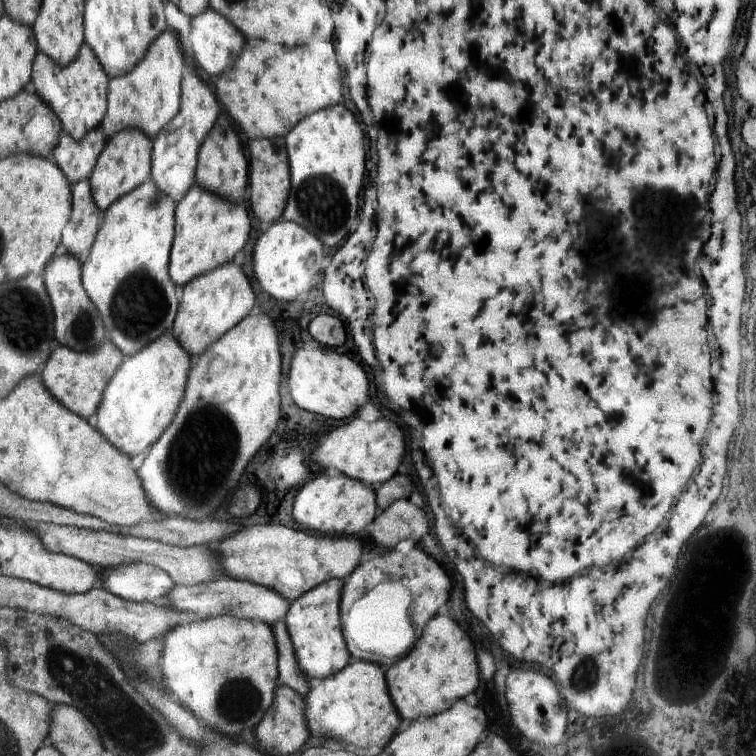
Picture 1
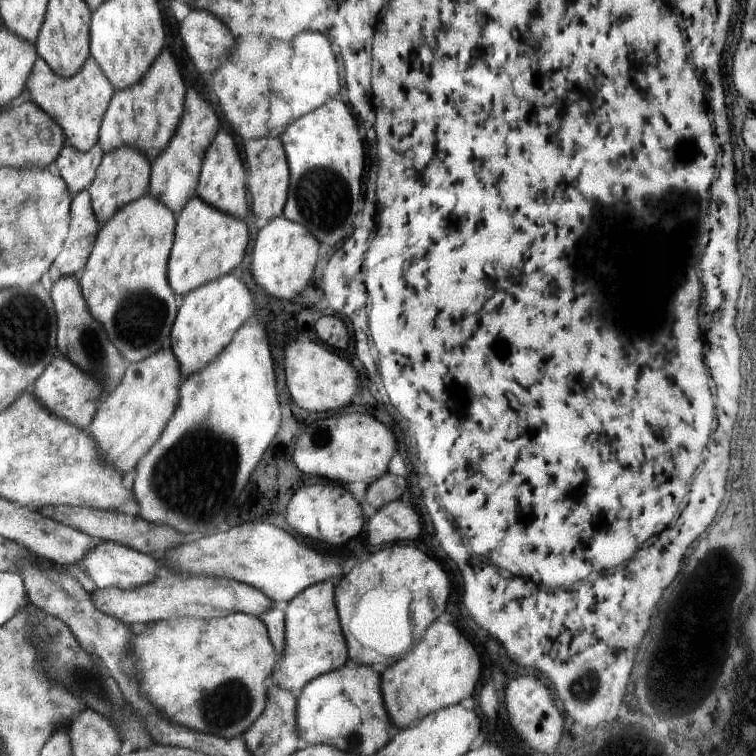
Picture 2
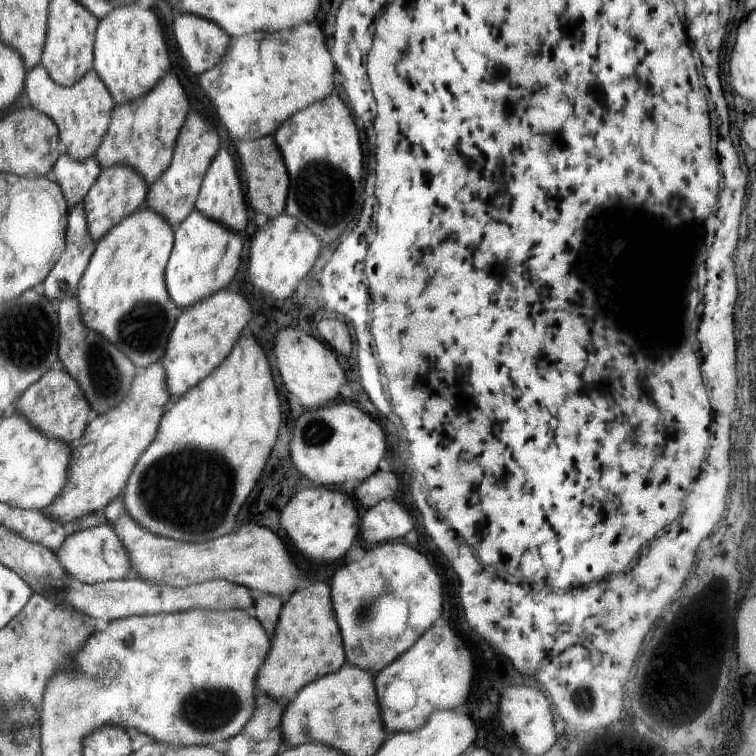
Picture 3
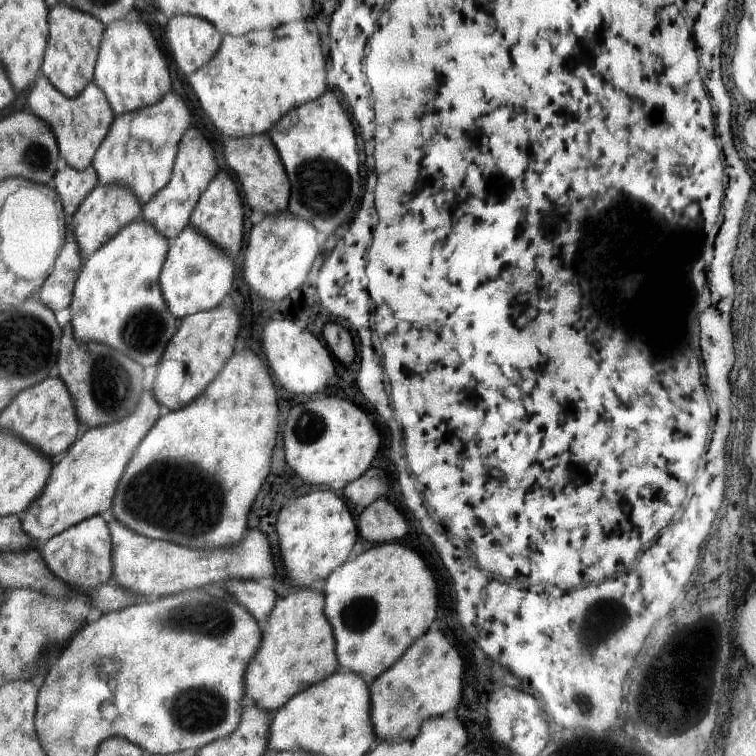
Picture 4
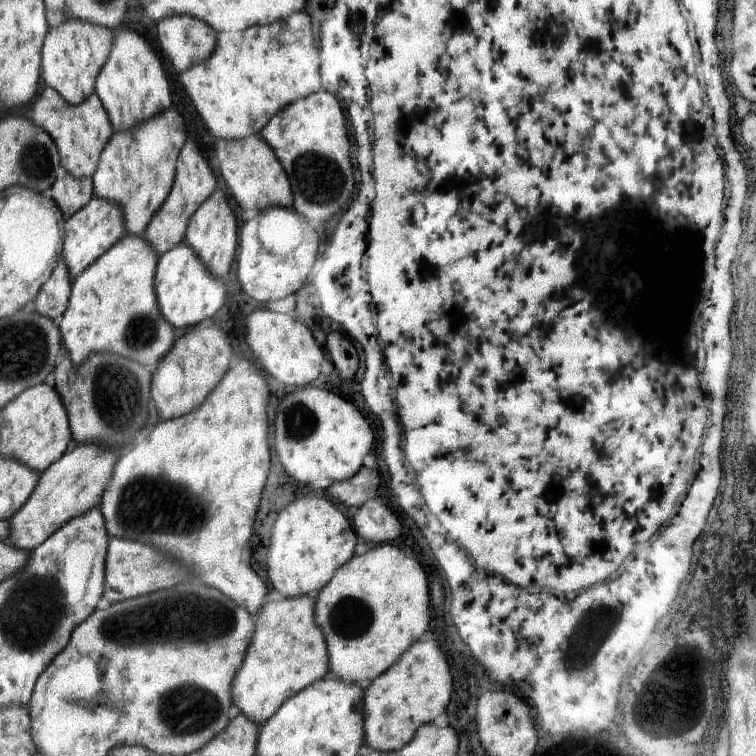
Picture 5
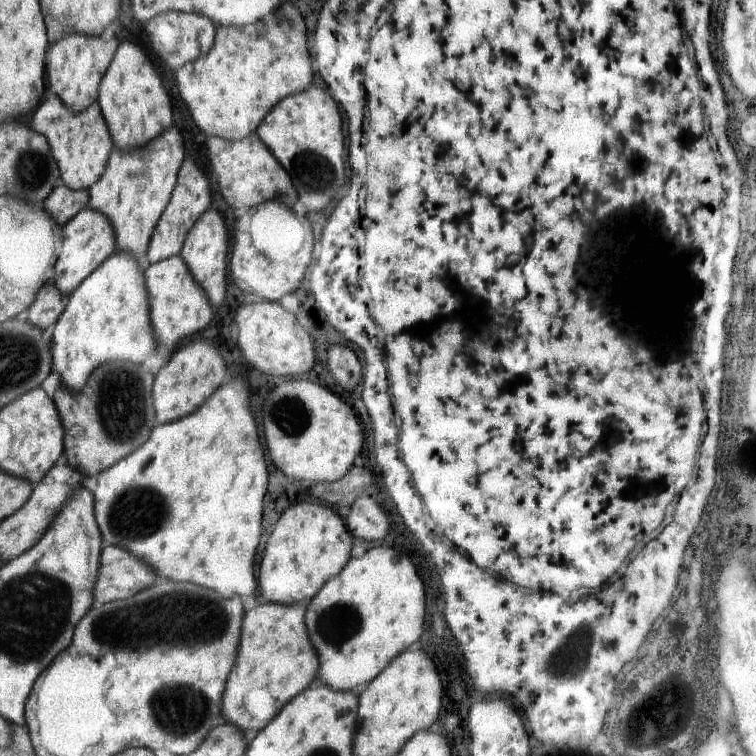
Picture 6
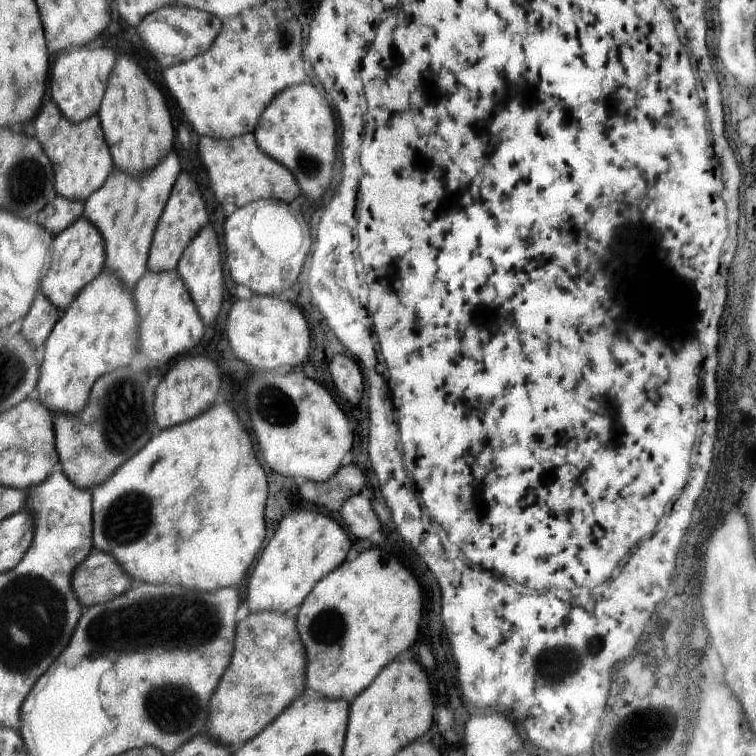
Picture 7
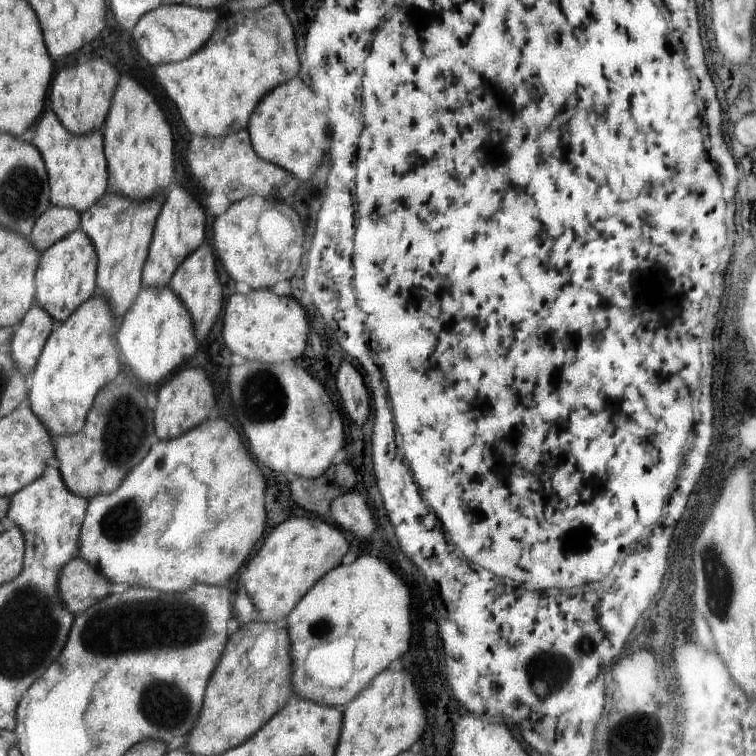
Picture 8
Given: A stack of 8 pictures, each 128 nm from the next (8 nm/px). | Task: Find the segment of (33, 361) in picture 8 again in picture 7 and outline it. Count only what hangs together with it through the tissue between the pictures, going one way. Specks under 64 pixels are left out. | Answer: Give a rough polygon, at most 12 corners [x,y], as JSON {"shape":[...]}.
{"shape":[[39,289],[20,330],[36,350],[60,315]]}

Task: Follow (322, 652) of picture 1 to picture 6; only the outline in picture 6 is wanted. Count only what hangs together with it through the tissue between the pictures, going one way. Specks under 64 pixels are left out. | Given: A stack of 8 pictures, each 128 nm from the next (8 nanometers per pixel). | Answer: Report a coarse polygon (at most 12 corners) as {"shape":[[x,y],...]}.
{"shape":[[305,602],[244,614],[221,721],[261,733],[317,679]]}

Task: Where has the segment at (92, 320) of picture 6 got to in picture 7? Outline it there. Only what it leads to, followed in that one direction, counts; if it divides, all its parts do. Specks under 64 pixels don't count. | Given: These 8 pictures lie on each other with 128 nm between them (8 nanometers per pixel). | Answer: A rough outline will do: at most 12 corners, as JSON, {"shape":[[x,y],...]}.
{"shape":[[104,269],[60,315],[38,376],[53,414],[133,364],[132,291]]}

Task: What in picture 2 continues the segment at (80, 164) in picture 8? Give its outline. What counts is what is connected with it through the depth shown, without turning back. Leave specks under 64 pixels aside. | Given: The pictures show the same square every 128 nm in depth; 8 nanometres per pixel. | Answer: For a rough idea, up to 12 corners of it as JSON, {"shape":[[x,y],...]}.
{"shape":[[91,55],[72,77],[38,58],[31,101],[87,152],[115,89]]}

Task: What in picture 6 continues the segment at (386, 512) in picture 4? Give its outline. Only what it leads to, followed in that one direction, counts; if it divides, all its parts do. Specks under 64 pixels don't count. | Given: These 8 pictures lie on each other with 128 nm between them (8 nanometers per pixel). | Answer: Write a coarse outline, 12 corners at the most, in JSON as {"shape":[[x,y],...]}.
{"shape":[[370,495],[356,498],[344,517],[353,536],[372,542],[390,530]]}

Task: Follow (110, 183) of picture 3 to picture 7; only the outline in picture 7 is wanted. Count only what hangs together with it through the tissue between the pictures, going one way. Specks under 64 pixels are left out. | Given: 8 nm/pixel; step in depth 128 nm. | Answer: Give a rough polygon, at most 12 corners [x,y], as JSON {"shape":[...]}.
{"shape":[[83,216],[55,235],[40,282],[62,314],[105,269],[100,230]]}

